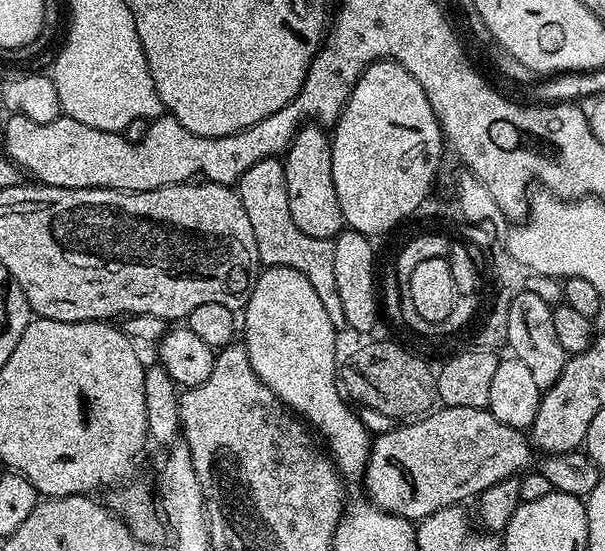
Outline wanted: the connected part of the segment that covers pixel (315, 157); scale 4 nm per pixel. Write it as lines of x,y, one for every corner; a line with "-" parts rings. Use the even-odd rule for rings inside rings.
316,123
302,125
283,154
287,207
291,207
291,219
295,219
295,227
299,227
303,235
332,239
345,225
343,211
339,207
339,195
335,195
332,158
333,142
330,134

